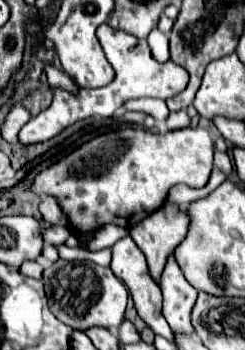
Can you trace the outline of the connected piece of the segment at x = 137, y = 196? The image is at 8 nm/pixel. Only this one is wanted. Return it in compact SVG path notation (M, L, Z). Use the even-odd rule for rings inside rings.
M126 126L94 136L56 164L38 172L30 184L30 192L56 198L80 248L88 248L88 240L102 226L116 224L130 228L160 210L174 184L204 186L210 178L212 156L212 138L200 126L168 130L166 134L156 134L142 126Z

